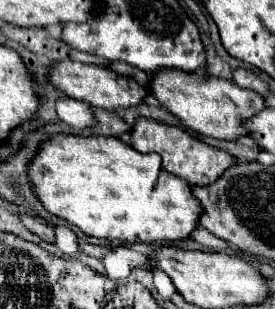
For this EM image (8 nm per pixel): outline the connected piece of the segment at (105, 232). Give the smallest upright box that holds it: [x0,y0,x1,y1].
[29,134,201,242]

